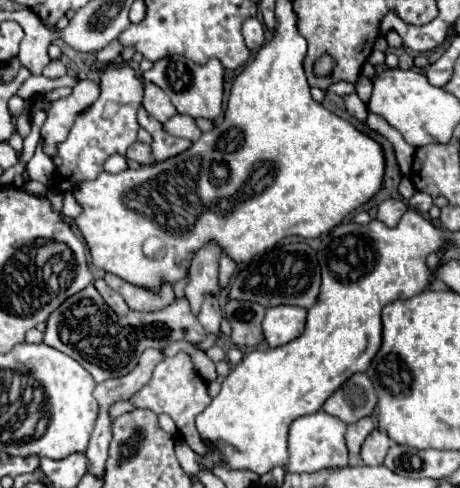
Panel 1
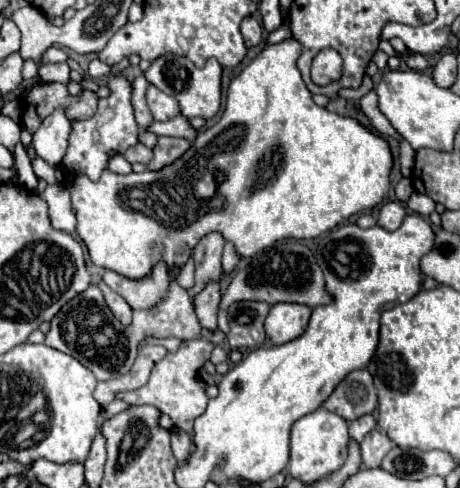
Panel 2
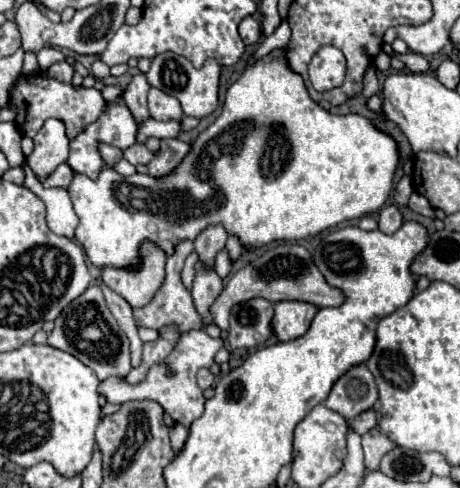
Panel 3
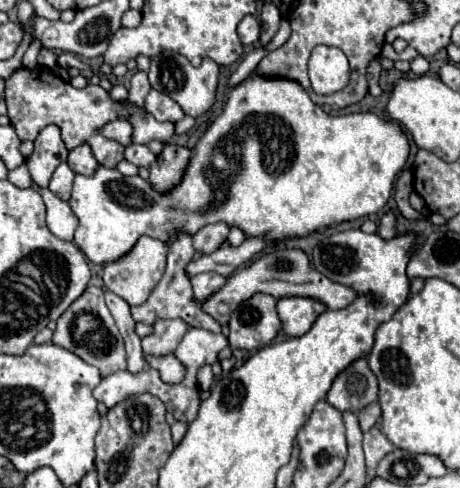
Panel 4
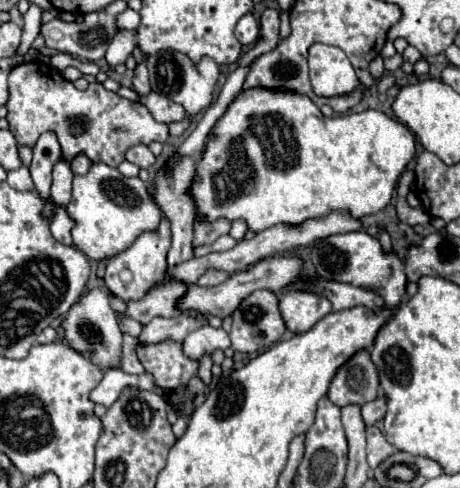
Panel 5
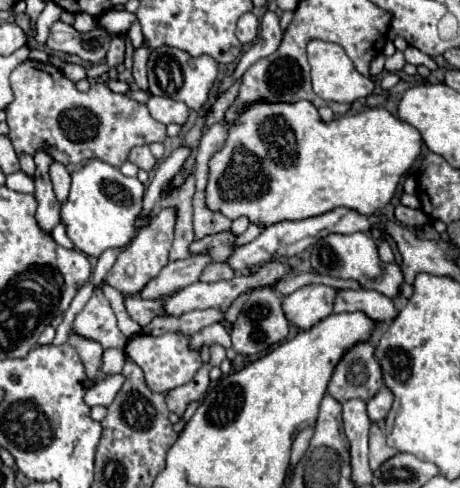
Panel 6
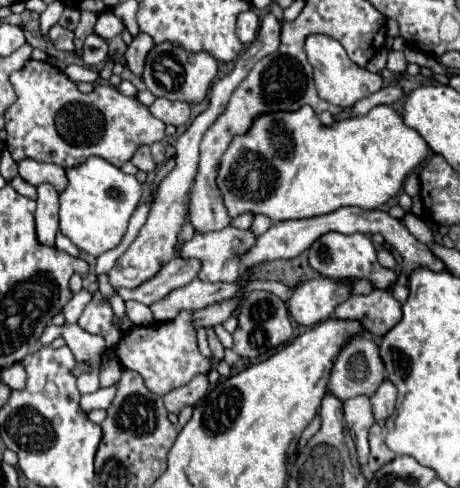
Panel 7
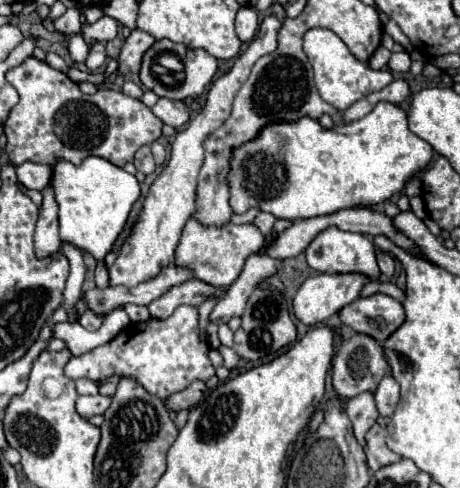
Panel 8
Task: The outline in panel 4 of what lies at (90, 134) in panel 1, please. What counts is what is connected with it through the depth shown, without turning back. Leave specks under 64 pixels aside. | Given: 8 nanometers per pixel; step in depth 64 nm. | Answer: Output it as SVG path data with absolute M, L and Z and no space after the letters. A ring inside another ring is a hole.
M124 118L110 120L108 124L104 124L100 128L100 134L106 136L108 140L116 140L122 146L132 144L132 124L130 124L130 120L124 120ZM80 144L80 146L76 146L76 148L70 150L68 166L70 166L76 174L92 176L100 164L98 164L98 160L92 156L92 148L88 148L88 144Z

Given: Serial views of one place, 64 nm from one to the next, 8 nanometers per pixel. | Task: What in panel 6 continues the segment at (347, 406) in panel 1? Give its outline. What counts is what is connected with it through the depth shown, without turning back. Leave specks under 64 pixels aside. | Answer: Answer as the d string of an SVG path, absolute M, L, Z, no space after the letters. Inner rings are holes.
M368 342L356 344L344 354L328 384L328 394L344 404L352 398L368 402L382 386L380 364L374 358L374 346Z

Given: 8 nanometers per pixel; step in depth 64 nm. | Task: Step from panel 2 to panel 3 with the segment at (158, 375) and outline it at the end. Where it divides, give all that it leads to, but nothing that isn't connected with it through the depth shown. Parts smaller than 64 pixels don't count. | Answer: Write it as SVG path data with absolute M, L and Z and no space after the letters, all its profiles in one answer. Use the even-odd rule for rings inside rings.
M192 330L192 332L180 336L176 348L166 356L164 362L150 368L144 382L130 386L122 378L108 378L108 380L100 382L98 392L104 394L106 400L112 404L124 404L124 402L132 402L132 400L158 402L164 408L164 412L172 416L172 420L176 424L182 424L188 428L198 416L202 416L204 402L206 402L206 398L196 382L196 372L204 366L212 366L214 354L220 348L222 348L222 338L210 338L204 330Z

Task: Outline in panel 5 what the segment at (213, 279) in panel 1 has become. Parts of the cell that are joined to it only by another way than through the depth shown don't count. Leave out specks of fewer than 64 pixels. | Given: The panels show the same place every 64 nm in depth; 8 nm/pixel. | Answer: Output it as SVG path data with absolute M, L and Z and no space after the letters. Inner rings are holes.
M200 218L194 220L194 246L202 244L212 244L216 242L222 234L230 232L230 222L220 218L216 222L202 222Z

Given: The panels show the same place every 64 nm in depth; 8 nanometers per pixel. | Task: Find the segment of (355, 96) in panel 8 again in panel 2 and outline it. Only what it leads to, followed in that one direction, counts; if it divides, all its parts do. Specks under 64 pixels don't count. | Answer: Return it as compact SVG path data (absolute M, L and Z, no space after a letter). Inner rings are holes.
M326 48L312 62L312 80L320 86L338 80L340 72L342 72L342 58L338 56L336 50Z

